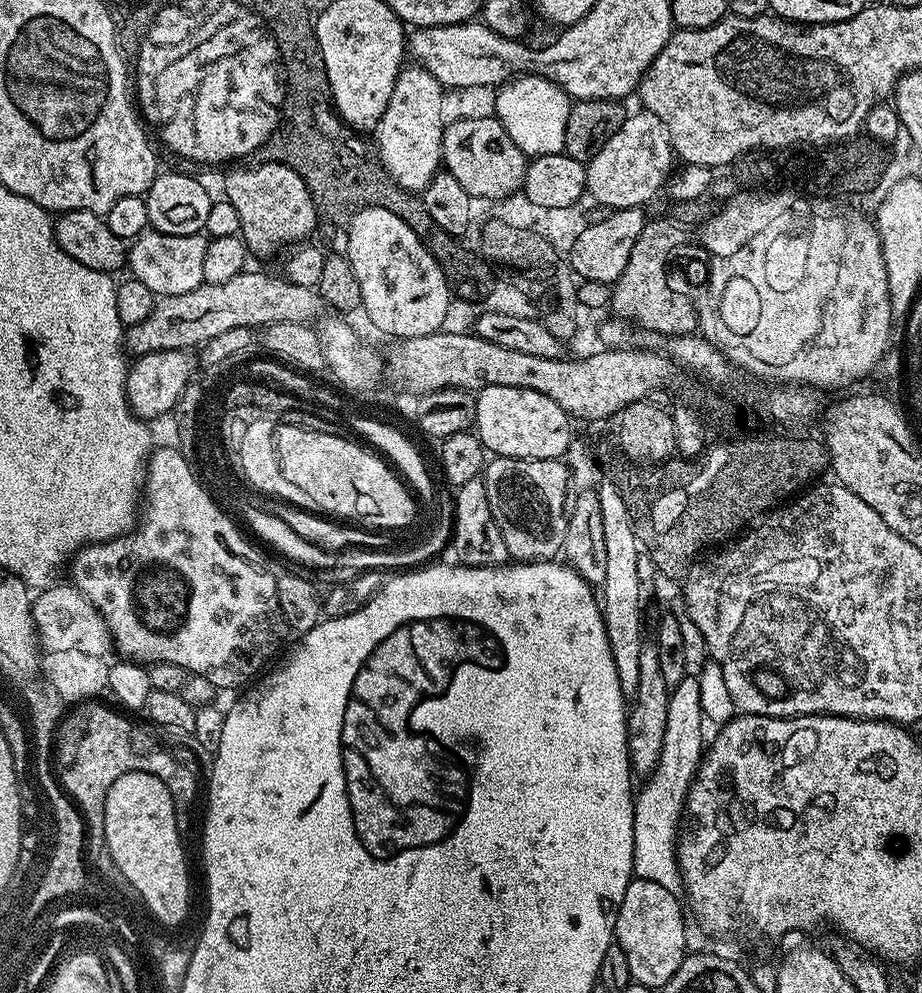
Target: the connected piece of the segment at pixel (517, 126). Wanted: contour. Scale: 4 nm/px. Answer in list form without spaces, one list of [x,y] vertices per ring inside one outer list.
[[[520,74],[508,80],[497,91],[495,117],[506,130],[506,134],[510,134],[514,146],[518,146],[525,157],[535,158],[563,152],[566,118],[572,106],[573,101],[554,82],[544,76]]]

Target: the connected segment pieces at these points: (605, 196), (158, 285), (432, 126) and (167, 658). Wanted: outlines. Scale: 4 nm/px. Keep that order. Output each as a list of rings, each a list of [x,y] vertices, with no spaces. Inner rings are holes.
[[[637,110],[636,113],[625,115],[622,126],[594,158],[587,161],[586,164],[586,192],[590,197],[593,196],[600,204],[605,204],[605,209],[615,210],[618,208],[639,208],[647,205],[647,200],[655,194],[656,191],[663,189],[666,179],[673,171],[674,153],[672,143],[668,137],[668,132],[662,126],[662,122],[654,114],[643,110]]]
[[[155,230],[145,231],[131,241],[126,261],[127,271],[132,271],[129,272],[131,279],[150,286],[150,290],[158,298],[190,294],[190,290],[204,283],[208,242],[209,237],[198,232],[171,236]]]
[[[401,67],[394,94],[390,94],[390,102],[386,102],[386,110],[375,126],[374,147],[390,178],[407,192],[420,194],[442,168],[445,126],[441,121],[441,101],[446,89],[428,68],[408,67]]]
[[[157,447],[149,455],[146,461],[146,503],[139,513],[136,527],[124,536],[113,540],[107,540],[101,544],[88,544],[81,548],[70,561],[71,583],[99,610],[108,631],[114,637],[115,651],[117,653],[120,651],[124,655],[121,657],[145,666],[151,666],[158,662],[174,662],[174,666],[182,666],[185,673],[210,678],[210,682],[214,682],[214,686],[218,690],[236,688],[239,684],[246,683],[247,680],[249,682],[255,681],[269,667],[268,659],[279,650],[280,643],[284,640],[284,632],[286,633],[282,606],[278,606],[276,576],[264,569],[264,560],[260,557],[259,550],[252,548],[251,542],[253,543],[253,541],[247,535],[244,537],[236,529],[235,523],[237,524],[237,521],[227,512],[217,510],[212,503],[209,503],[209,497],[205,491],[201,491],[201,487],[197,487],[197,482],[190,475],[190,467],[187,466],[183,454],[178,449]]]

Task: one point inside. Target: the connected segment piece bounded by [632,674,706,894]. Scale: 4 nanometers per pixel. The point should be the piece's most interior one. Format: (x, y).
(659, 806)

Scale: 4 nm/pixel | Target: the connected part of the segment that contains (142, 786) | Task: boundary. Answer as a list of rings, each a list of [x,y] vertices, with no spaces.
[[[122,774],[122,778],[110,786],[110,794],[106,794],[106,836],[110,838],[112,852],[121,860],[126,880],[136,885],[138,894],[146,898],[145,906],[157,921],[179,921],[190,916],[188,864],[184,861],[184,844],[180,841],[182,832],[176,818],[177,812],[169,790],[152,774]]]

